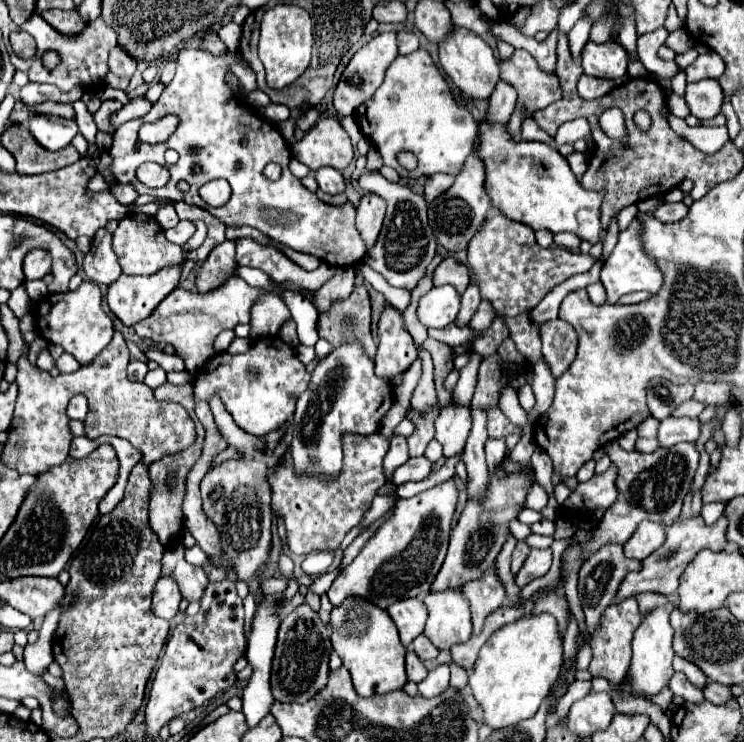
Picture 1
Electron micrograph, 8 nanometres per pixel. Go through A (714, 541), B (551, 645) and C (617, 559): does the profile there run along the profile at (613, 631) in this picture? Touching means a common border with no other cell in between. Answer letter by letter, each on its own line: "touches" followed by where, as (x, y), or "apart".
A: touches (623, 599)
B: apart
C: touches (599, 620)

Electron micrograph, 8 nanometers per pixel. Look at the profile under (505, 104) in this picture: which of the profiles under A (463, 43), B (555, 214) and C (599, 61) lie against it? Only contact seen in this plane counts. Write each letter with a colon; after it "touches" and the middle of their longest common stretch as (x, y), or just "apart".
A: touches (494, 89)
B: touches (493, 124)
C: apart

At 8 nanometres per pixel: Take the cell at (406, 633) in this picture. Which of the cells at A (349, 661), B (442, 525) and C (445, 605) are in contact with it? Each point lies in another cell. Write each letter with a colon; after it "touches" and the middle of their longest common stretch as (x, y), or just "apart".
A: touches (396, 628)
B: touches (403, 599)
C: touches (425, 622)

